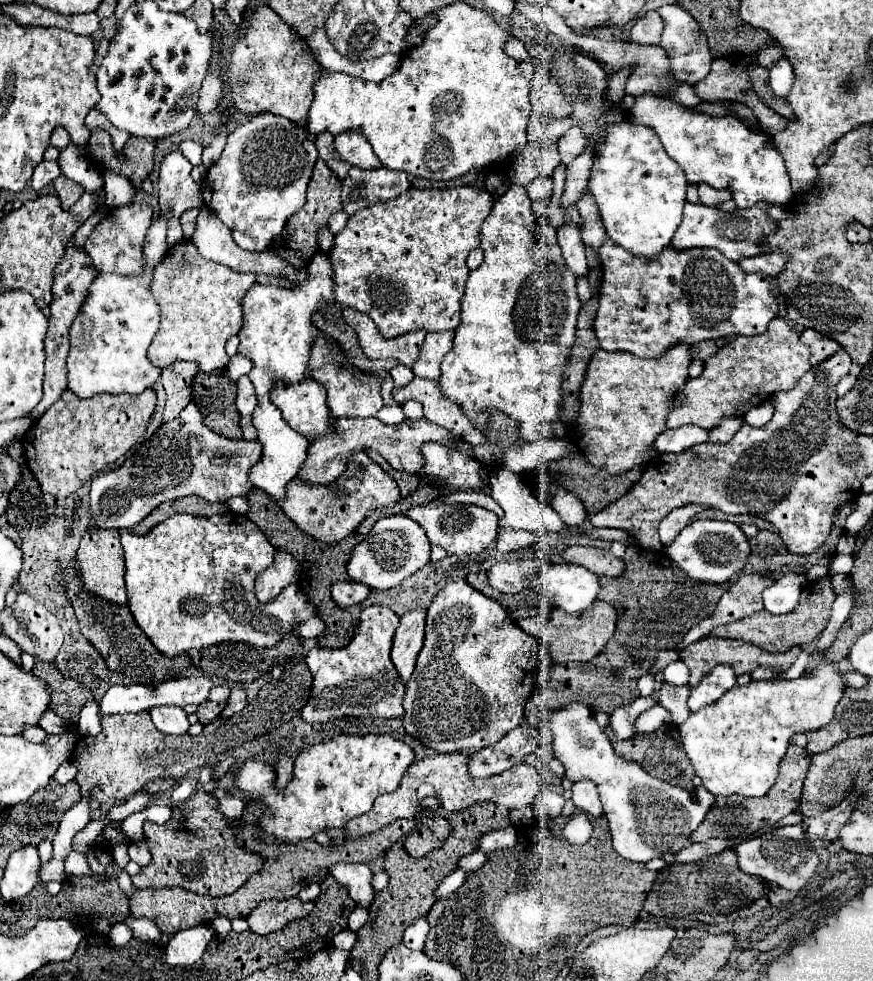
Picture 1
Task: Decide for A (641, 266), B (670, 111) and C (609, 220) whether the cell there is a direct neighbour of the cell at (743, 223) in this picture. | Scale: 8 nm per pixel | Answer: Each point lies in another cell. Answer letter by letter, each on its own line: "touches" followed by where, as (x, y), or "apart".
A: touches (704, 247)
B: touches (755, 204)
C: touches (679, 224)

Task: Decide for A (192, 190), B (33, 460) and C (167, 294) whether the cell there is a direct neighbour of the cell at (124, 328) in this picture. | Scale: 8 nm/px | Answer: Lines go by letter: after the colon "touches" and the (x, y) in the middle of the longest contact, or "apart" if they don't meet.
A: touches (168, 225)
B: touches (106, 393)
C: touches (159, 309)

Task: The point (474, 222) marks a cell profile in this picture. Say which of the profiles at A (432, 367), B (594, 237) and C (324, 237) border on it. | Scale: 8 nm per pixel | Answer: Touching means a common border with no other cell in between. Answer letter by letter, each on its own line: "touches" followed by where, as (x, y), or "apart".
A: touches (440, 330)
B: apart
C: touches (332, 245)

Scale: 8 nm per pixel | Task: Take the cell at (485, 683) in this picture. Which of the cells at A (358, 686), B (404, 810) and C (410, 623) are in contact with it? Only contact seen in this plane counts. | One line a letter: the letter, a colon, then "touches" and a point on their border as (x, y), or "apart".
A: touches (403, 700)
B: touches (452, 752)
C: touches (421, 646)

